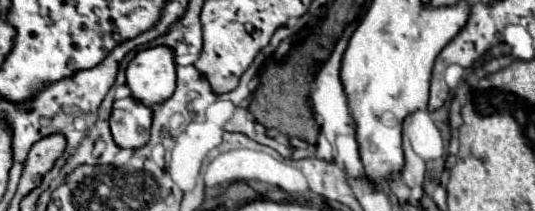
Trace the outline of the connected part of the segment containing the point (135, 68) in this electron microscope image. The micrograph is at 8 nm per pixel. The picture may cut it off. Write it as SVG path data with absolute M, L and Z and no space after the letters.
M166 45L140 51L126 69L126 83L132 95L146 103L158 105L176 89L174 53Z

